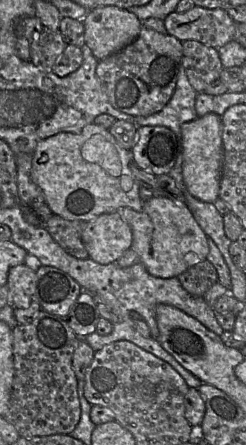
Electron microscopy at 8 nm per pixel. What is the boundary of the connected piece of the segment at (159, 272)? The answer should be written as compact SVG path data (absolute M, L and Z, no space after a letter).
M159 196L147 199L140 211L135 211L129 207L122 207L117 212L132 231L131 249L136 252L148 273L155 277L178 277L179 274L190 266L204 260L209 253L208 237L196 222L186 204Z

